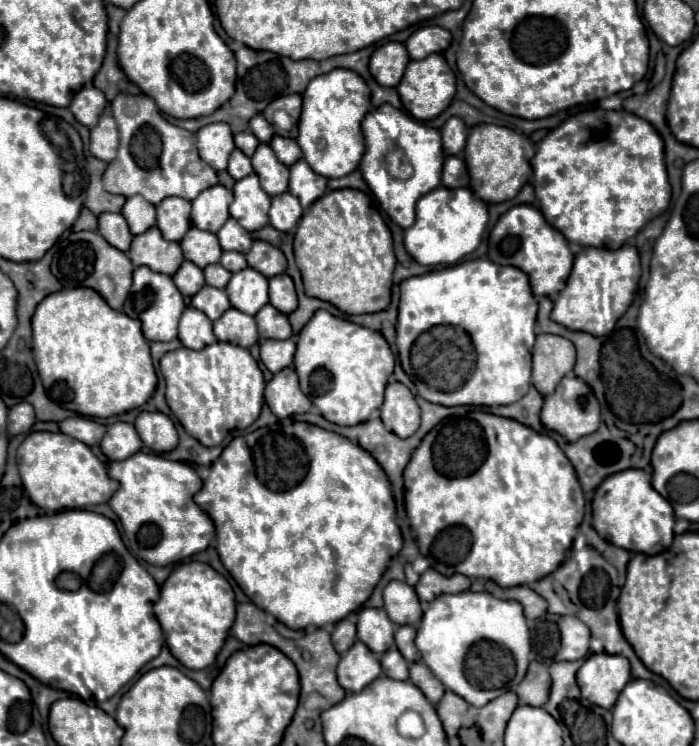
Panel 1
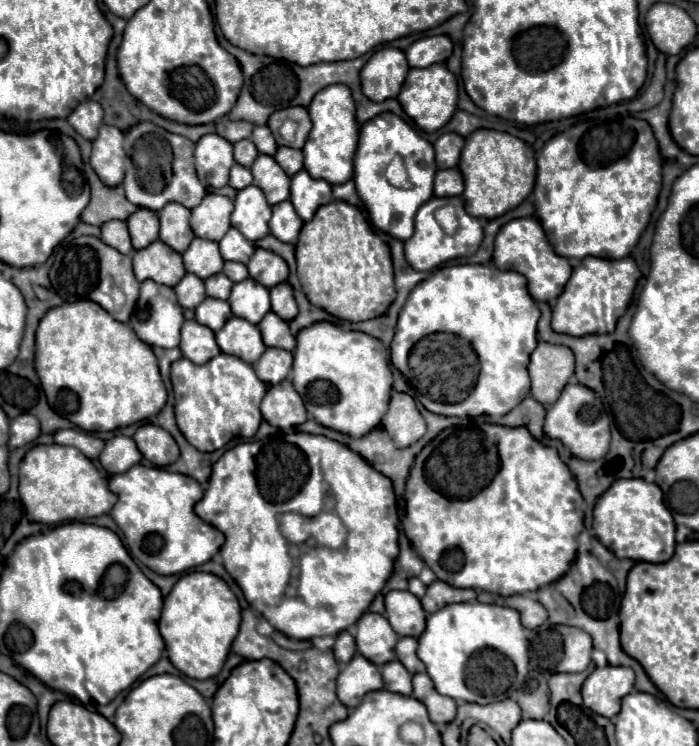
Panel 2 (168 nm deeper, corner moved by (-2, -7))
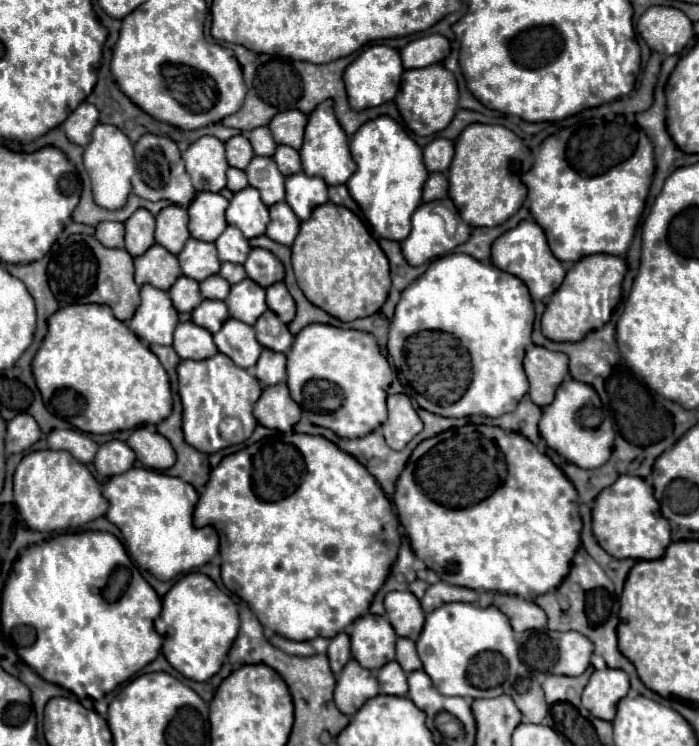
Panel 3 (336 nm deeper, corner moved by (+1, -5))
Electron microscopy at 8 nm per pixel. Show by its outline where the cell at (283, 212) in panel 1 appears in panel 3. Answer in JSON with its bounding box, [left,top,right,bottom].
[267,202,301,246]

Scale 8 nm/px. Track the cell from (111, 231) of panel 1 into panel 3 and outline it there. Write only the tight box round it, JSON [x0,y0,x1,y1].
[95,222,125,248]

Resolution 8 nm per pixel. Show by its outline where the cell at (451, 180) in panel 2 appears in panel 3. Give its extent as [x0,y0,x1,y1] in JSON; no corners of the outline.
[423,172,449,202]

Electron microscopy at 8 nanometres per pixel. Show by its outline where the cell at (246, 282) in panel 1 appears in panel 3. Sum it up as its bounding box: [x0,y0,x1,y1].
[225,278,267,324]

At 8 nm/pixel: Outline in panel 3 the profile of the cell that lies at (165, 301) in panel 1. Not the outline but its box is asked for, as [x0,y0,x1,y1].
[129,284,179,346]

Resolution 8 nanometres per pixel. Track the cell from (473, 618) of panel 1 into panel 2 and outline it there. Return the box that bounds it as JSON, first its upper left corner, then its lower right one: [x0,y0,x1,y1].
[418,602,528,704]

